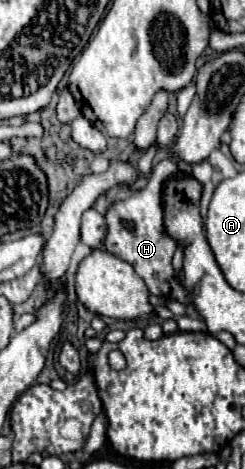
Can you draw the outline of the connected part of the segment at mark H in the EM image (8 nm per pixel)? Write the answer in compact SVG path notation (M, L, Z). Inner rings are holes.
M171 158L161 160L153 168L149 184L141 192L135 192L125 200L117 200L107 208L107 212L105 212L105 222L107 222L105 248L111 254L119 256L121 260L129 262L149 288L161 286L161 284L167 282L167 278L171 278L169 296L173 296L175 300L179 300L183 304L189 304L189 296L187 296L185 288L181 286L181 274L175 274L173 266L171 266L171 258L177 250L177 244L175 244L175 240L171 240L163 232L163 206L161 206L161 200L159 200L159 188L163 186L163 180L169 174L173 174L175 170L177 170L177 164ZM123 222L131 222L133 228L125 228Z

